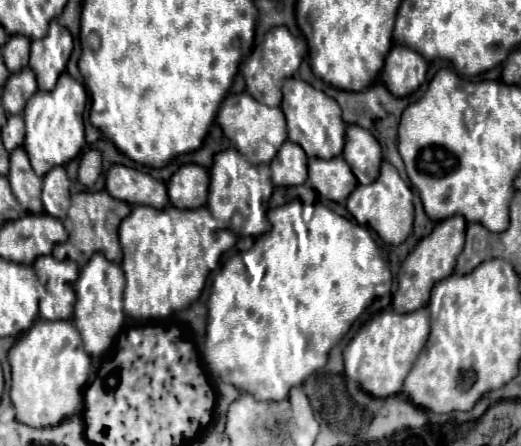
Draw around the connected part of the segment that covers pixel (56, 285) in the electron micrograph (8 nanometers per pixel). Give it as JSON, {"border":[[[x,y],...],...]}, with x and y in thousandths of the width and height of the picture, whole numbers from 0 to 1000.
{"border":[[[100,574],[69,578],[65,610],[84,637],[92,664],[77,673],[77,713],[134,717],[142,686],[142,650],[134,637],[150,623],[150,592],[138,583],[107,583]]]}

